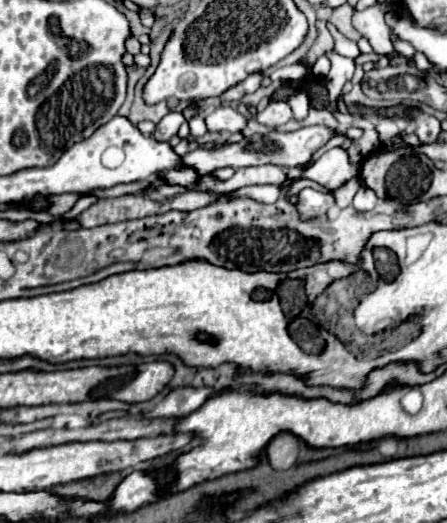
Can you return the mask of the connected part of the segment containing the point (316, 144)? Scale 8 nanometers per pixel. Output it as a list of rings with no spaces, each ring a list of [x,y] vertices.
[[[314,125],[314,127],[302,127],[298,131],[282,133],[282,131],[270,131],[266,135],[252,135],[246,137],[240,143],[232,143],[224,149],[196,149],[188,155],[182,157],[182,165],[194,167],[198,173],[212,173],[222,167],[252,167],[252,165],[280,165],[280,167],[302,167],[306,165],[314,151],[318,151],[322,145],[326,145],[338,131],[332,131],[330,127],[324,125]]]

